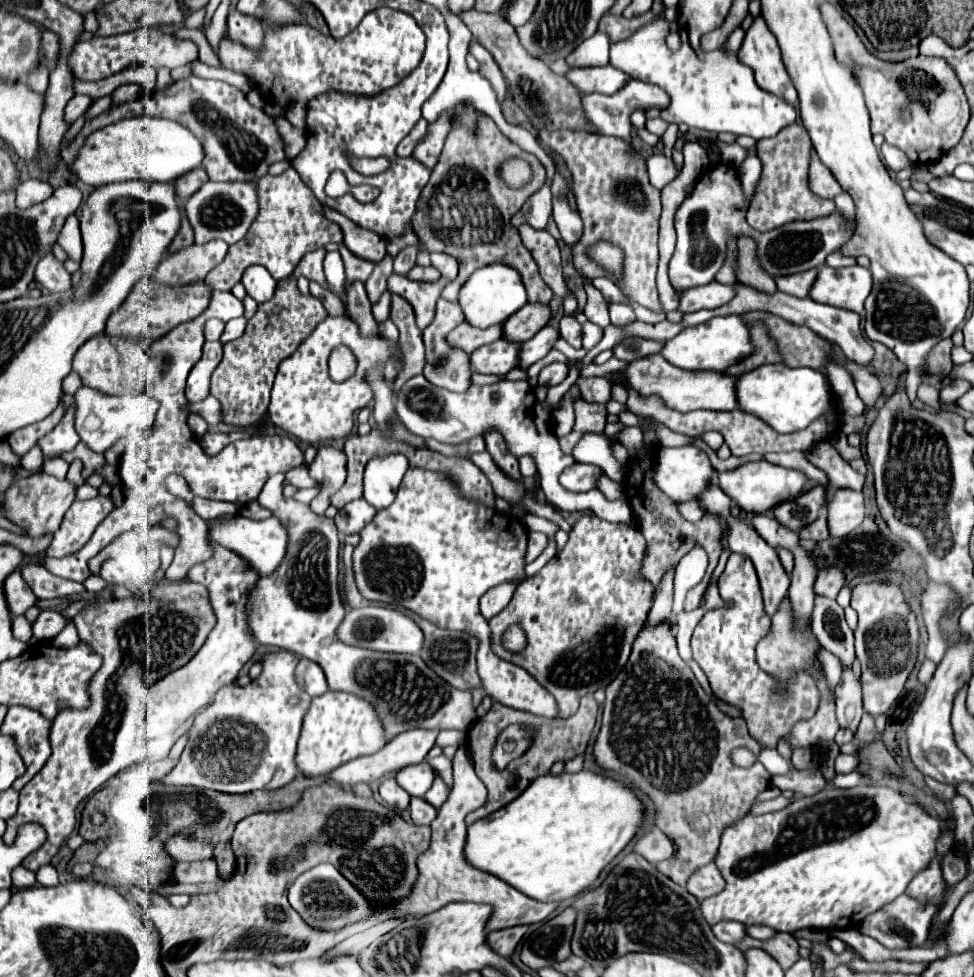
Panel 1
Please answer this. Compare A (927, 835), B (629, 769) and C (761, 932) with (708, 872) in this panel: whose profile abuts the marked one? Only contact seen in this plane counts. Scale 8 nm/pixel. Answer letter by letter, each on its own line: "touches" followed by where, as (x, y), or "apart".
A: touches (723, 881)
B: touches (695, 870)
C: apart

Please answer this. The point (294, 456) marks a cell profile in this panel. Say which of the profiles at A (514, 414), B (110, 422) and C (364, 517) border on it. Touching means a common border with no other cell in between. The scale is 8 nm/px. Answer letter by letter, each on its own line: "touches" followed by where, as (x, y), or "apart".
A: apart
B: touches (159, 405)
C: apart

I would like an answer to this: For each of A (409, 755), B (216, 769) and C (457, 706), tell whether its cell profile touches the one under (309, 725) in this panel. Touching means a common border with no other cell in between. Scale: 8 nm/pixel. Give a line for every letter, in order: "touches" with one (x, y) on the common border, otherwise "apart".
A: touches (356, 758)
B: touches (299, 736)
C: touches (369, 703)

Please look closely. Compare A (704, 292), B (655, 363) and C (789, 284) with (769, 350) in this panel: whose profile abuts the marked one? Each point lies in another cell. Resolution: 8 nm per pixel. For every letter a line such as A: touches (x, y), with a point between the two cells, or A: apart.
A: apart
B: touches (728, 375)
C: apart

